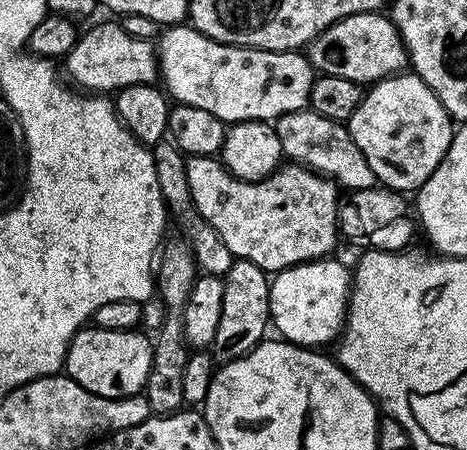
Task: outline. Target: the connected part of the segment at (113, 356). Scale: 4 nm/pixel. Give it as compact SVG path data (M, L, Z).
M86 326L78 331L69 343L64 374L75 380L83 389L108 399L126 399L142 394L147 373L151 369L153 345L148 334L140 330L116 331L102 327Z

